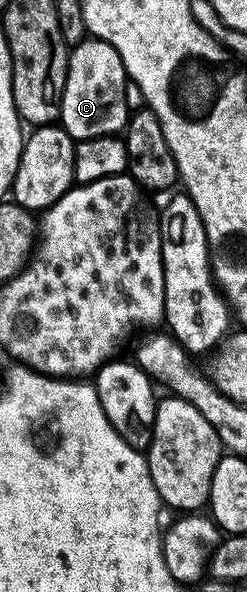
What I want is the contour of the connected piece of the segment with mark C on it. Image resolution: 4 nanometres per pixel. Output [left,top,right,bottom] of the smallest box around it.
[60,37,131,140]

